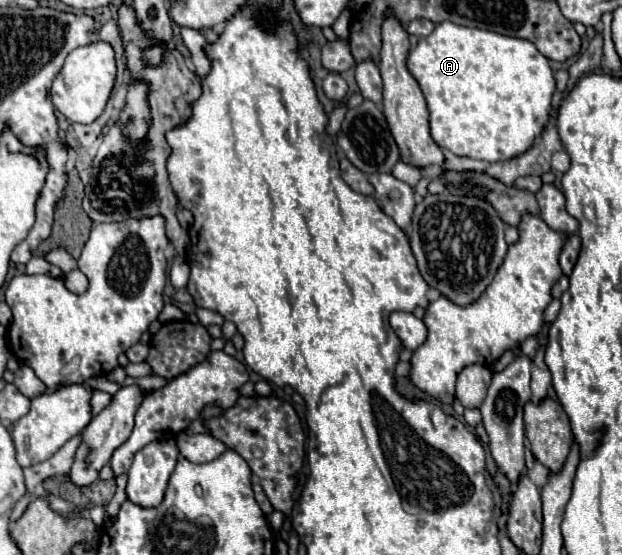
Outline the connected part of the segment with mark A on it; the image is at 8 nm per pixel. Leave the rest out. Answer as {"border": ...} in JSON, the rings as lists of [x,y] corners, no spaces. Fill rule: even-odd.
{"border":[[[443,21],[411,49],[407,67],[427,99],[431,137],[459,157],[491,163],[519,157],[549,121],[555,77],[549,59],[527,39]]]}

